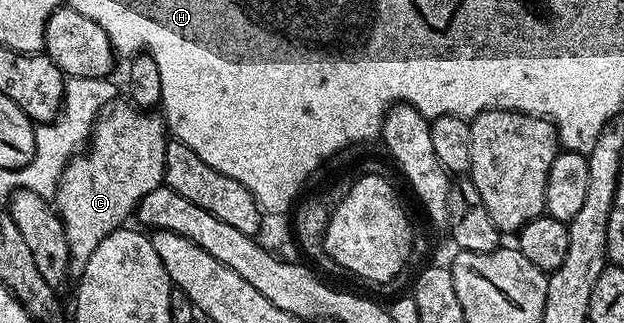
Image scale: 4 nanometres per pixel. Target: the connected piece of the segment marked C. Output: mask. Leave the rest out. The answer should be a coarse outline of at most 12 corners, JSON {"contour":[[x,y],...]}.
{"contour":[[111,104],[58,180],[70,267],[164,182],[165,120]]}

